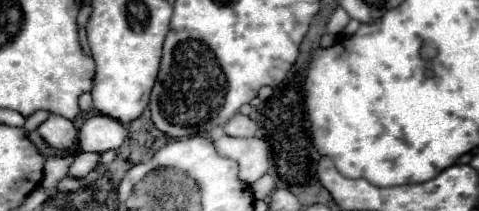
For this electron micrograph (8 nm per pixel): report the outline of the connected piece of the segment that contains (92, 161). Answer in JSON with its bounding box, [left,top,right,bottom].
[70,153,100,177]

